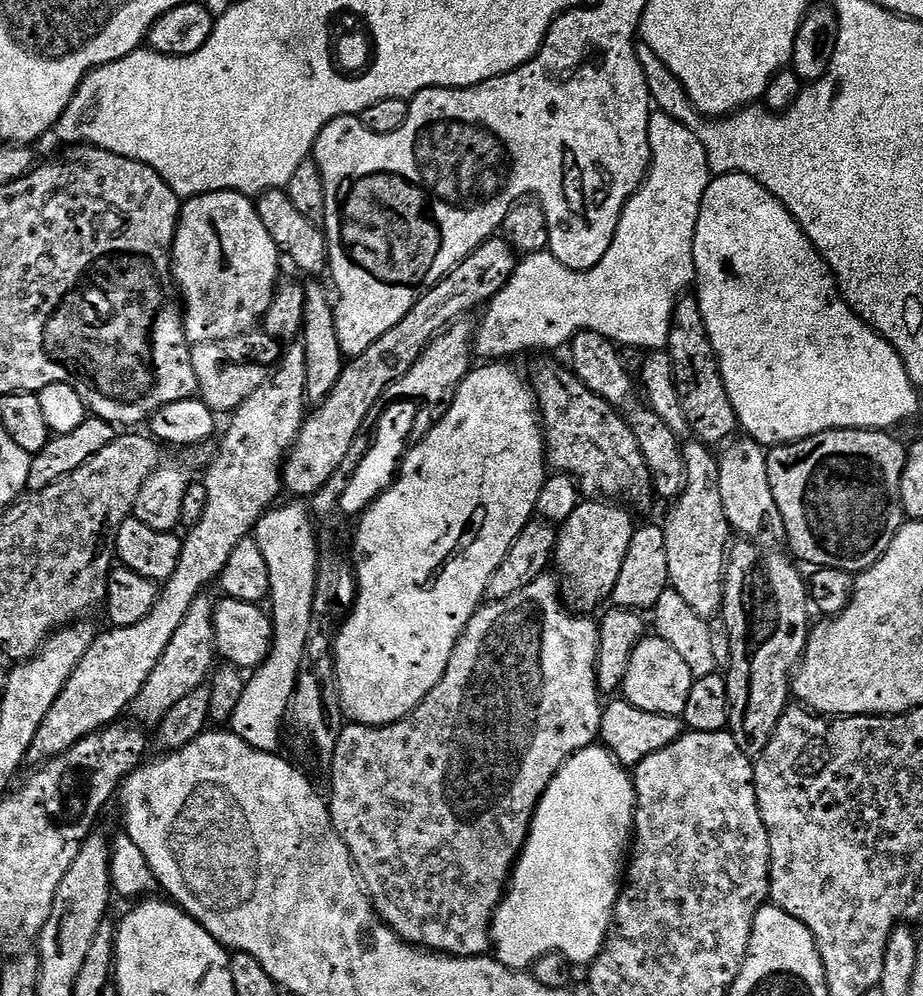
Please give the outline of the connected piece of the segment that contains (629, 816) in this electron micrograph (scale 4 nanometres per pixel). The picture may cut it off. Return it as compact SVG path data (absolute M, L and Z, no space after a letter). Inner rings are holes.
M593 746L590 748L583 748L581 752L576 752L566 761L558 770L558 774L550 782L550 786L546 790L546 794L541 798L539 806L536 808L536 813L532 819L532 829L528 832L528 840L524 844L523 851L520 852L520 859L517 860L516 866L512 871L512 879L509 883L507 893L504 901L500 903L498 910L496 911L496 917L492 920L492 948L494 949L495 959L498 959L504 963L507 968L515 968L517 970L528 970L535 965L536 961L542 959L543 956L549 956L551 952L557 952L559 956L565 956L569 965L576 966L576 964L584 964L584 966L591 965L592 961L596 959L602 949L604 949L604 941L608 939L608 930L612 926L612 913L616 911L616 900L620 897L622 891L622 877L626 872L626 857L630 852L630 845L634 840L634 825L636 822L636 786L633 777L630 775L629 769L625 765L619 764L616 761L615 756L603 746Z

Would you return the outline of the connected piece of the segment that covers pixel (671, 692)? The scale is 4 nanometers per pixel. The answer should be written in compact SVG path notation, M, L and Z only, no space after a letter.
M652 634L641 640L634 650L630 670L624 679L622 696L629 704L638 706L638 710L683 717L686 702L692 693L693 679L690 666L686 666L686 661L678 655L678 650L674 650L674 646L670 646L670 642L666 642L659 634Z

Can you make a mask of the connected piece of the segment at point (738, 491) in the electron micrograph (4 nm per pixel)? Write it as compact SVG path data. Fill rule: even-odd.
M736 438L727 445L726 451L719 455L720 469L718 470L718 490L722 490L722 510L726 510L728 527L733 533L741 532L741 537L756 542L767 532L783 533L784 523L780 517L778 506L774 502L774 490L770 490L770 474L768 473L768 452L765 445L751 438Z

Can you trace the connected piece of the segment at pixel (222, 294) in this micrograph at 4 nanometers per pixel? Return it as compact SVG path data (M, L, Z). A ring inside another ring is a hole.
M240 192L187 197L172 243L172 274L182 297L189 341L235 340L243 337L247 328L259 325L276 295L280 260L282 253L258 218L253 197Z

